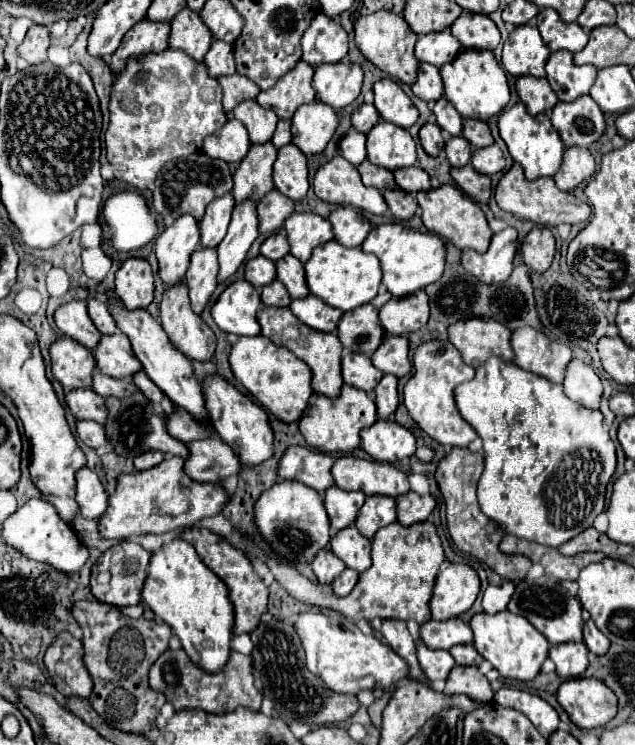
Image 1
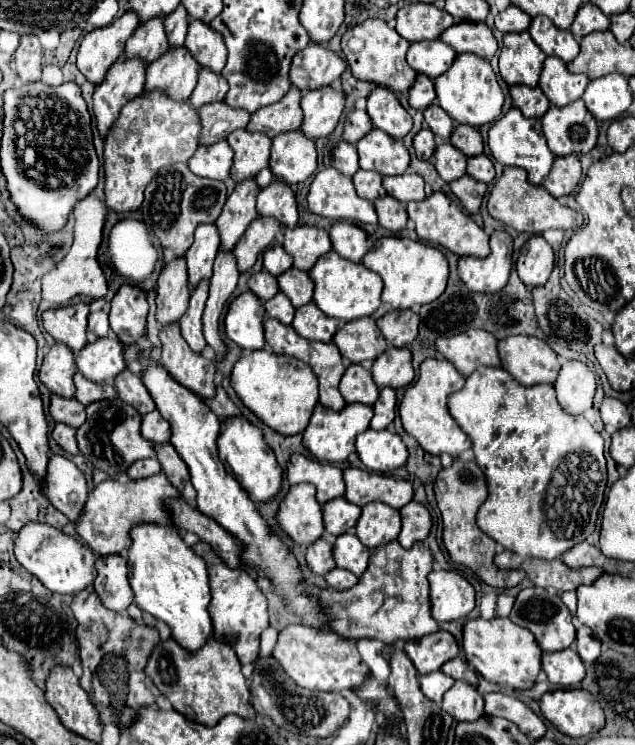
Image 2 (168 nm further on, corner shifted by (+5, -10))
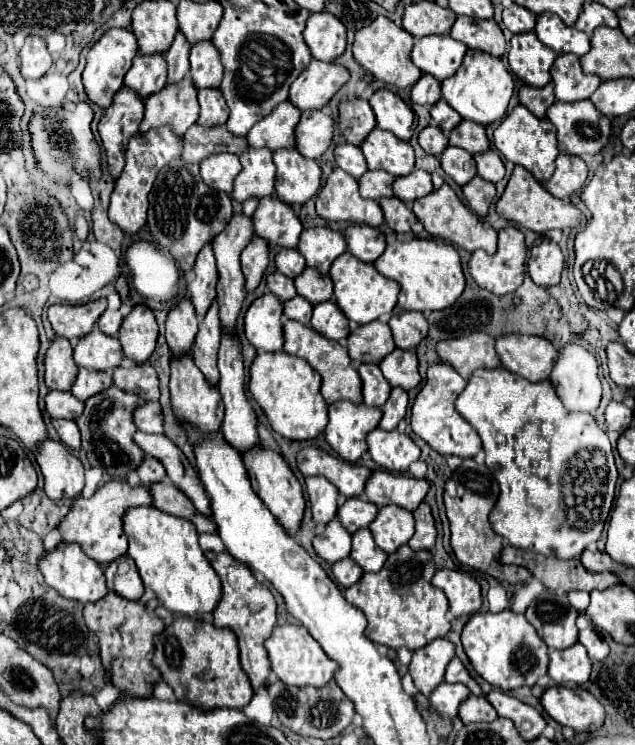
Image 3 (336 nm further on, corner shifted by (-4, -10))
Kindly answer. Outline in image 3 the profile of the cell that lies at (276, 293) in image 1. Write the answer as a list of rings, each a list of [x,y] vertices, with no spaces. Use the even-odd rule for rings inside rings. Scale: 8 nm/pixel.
[[[296,296],[284,304],[284,316],[290,320],[296,320],[296,322],[302,322],[302,324],[310,324],[312,304],[306,298]]]

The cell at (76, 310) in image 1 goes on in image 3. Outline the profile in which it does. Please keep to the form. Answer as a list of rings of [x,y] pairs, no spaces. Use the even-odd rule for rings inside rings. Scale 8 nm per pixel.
[[[94,300],[88,304],[52,304],[48,306],[48,320],[56,336],[76,342],[80,336],[88,334],[100,314],[106,310],[106,300]]]

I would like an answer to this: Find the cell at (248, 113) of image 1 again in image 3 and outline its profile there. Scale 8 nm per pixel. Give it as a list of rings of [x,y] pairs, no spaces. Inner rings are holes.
[[[246,148],[240,154],[242,172],[234,180],[230,196],[236,202],[246,202],[248,198],[264,198],[274,194],[274,172],[272,152],[268,148]]]

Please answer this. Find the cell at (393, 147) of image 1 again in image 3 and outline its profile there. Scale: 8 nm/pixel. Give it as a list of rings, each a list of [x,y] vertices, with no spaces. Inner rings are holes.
[[[374,128],[360,150],[364,152],[370,170],[386,170],[392,176],[406,176],[414,170],[414,148],[392,132]]]

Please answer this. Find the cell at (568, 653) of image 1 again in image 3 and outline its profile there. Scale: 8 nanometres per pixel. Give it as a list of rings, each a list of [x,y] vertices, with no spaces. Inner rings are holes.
[[[574,644],[566,650],[550,650],[548,676],[556,684],[580,686],[588,682],[590,670],[592,670],[592,662],[582,644]]]

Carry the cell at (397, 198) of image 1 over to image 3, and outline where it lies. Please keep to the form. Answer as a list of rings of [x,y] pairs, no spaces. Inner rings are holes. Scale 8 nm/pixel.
[[[382,198],[380,206],[382,206],[384,220],[386,220],[388,228],[392,228],[398,234],[410,232],[412,224],[416,222],[416,216],[402,200],[398,200],[398,198]]]

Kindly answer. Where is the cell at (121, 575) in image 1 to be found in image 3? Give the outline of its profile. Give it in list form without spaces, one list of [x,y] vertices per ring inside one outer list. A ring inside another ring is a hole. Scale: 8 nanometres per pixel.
[[[122,554],[120,558],[112,560],[106,570],[106,582],[108,582],[108,590],[120,594],[126,600],[138,600],[144,594],[144,584],[140,580],[138,568],[132,562],[132,558],[128,558],[128,554]]]

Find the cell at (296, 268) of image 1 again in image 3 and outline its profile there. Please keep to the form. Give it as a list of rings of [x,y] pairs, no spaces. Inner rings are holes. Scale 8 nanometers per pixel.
[[[304,268],[304,272],[294,278],[294,284],[296,284],[298,294],[302,298],[306,298],[312,306],[316,306],[324,300],[330,300],[332,292],[334,292],[334,284],[332,284],[330,276],[320,274],[314,268]]]

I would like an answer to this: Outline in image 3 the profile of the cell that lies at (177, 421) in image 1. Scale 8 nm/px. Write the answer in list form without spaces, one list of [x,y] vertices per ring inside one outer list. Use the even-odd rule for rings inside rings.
[[[140,402],[134,410],[134,424],[146,434],[162,434],[162,410],[158,402]]]

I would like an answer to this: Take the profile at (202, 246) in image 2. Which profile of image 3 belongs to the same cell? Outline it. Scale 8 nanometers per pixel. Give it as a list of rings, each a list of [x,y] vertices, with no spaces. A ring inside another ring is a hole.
[[[206,244],[200,250],[194,272],[196,272],[196,278],[188,284],[188,292],[190,292],[190,300],[194,304],[196,314],[204,318],[204,314],[208,312],[208,308],[212,306],[216,298],[216,282],[218,282],[218,270],[216,270],[210,244]]]

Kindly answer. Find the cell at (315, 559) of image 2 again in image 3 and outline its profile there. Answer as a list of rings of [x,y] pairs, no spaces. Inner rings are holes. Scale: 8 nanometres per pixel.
[[[334,518],[330,520],[324,530],[314,538],[314,550],[326,562],[338,562],[350,556],[352,534]]]

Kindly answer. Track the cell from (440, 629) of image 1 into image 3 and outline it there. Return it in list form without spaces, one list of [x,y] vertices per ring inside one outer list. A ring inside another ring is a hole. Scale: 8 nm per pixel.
[[[438,638],[412,654],[408,672],[420,694],[430,696],[432,690],[440,682],[444,682],[444,670],[452,656],[454,656],[454,644],[448,638]]]

